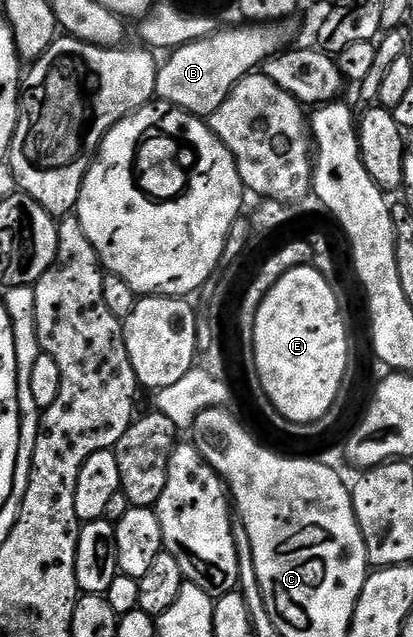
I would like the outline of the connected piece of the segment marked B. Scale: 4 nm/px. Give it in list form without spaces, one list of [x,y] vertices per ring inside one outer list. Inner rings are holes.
[[[284,19],[274,23],[247,23],[244,29],[223,29],[201,38],[199,41],[190,41],[187,45],[174,50],[167,62],[159,65],[159,74],[155,84],[155,97],[160,101],[165,101],[169,105],[176,105],[178,109],[184,109],[187,113],[192,113],[195,117],[210,119],[225,103],[225,99],[233,91],[233,87],[242,77],[250,77],[276,53],[282,53],[292,44],[291,41],[298,31],[299,25],[295,19]]]

